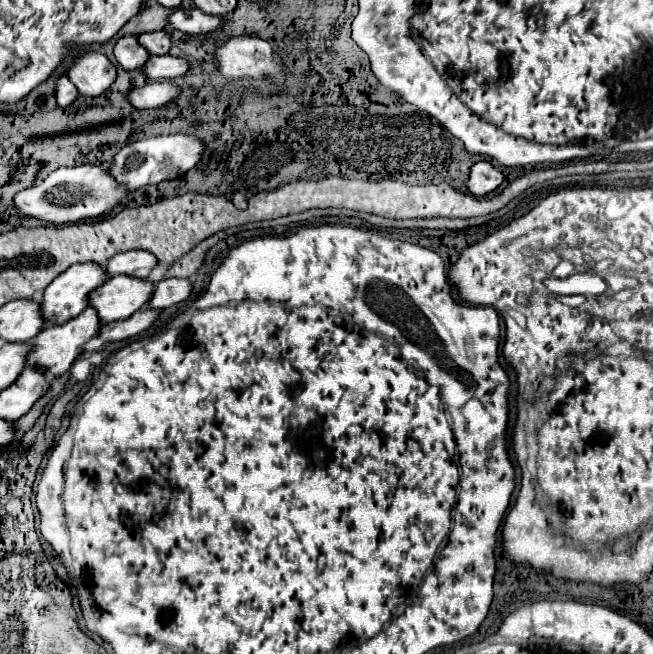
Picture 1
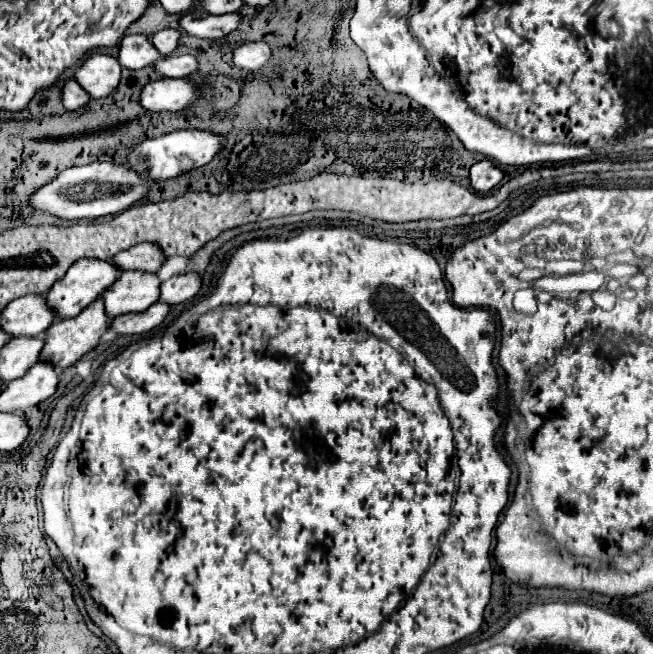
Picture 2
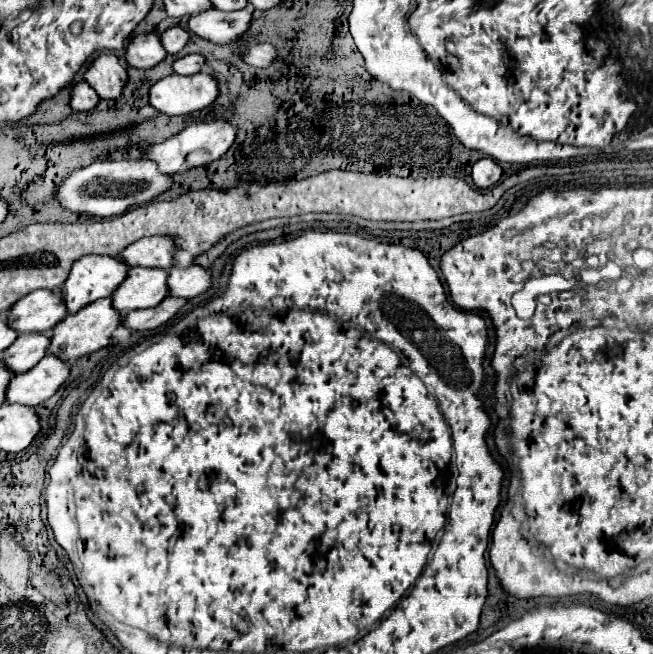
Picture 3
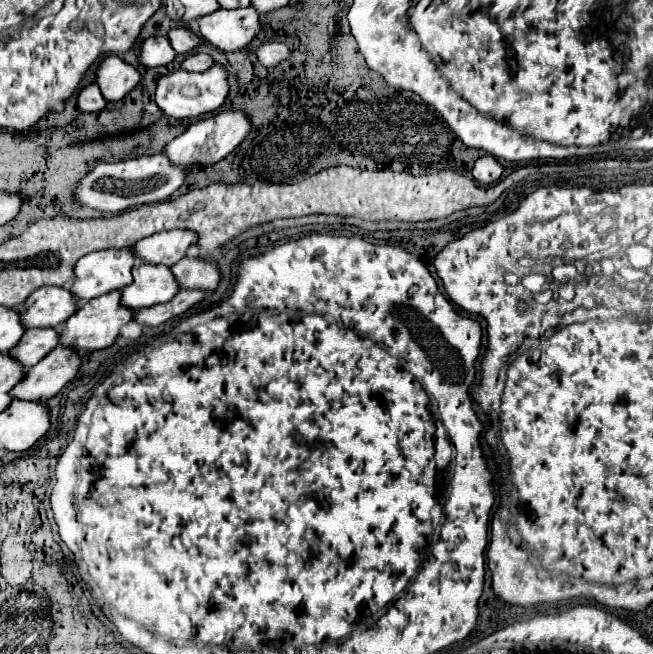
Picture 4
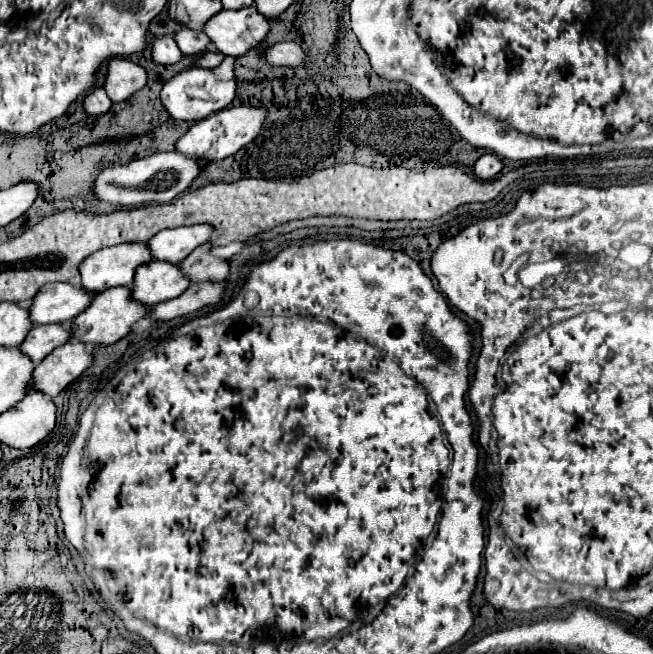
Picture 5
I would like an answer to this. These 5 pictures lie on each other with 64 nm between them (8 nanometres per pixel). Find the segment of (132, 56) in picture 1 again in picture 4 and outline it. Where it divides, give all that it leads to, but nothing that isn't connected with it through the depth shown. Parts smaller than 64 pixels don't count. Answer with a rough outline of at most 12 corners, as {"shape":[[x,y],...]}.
{"shape":[[152,36],[140,44],[144,66],[174,62],[176,50],[166,36]]}

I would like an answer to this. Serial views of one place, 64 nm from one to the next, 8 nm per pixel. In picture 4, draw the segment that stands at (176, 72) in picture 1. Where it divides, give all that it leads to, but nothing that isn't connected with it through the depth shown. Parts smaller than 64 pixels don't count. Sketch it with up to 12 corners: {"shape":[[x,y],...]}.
{"shape":[[206,52],[192,54],[182,62],[190,72],[204,72],[214,66]]}

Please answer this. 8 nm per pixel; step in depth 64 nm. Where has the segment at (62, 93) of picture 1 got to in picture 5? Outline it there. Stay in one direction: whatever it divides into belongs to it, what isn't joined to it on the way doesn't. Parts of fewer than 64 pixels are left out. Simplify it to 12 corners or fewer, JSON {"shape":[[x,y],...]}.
{"shape":[[104,88],[84,98],[90,116],[102,116],[112,108]]}

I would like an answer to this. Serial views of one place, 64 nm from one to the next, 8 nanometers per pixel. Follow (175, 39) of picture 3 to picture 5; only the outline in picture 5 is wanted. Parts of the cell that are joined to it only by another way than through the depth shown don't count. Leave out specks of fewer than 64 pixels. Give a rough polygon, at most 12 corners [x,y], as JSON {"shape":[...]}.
{"shape":[[190,28],[176,32],[176,44],[186,56],[206,52],[210,40]]}

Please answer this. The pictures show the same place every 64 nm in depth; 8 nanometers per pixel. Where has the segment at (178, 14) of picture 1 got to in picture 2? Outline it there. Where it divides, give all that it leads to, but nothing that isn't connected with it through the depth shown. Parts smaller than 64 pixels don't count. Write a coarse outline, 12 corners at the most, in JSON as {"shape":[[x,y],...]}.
{"shape":[[196,8],[180,18],[184,32],[220,40],[234,32],[242,14],[214,16]]}

